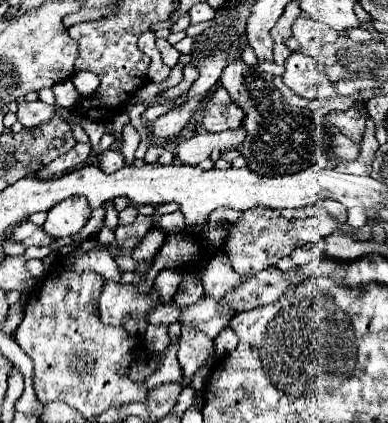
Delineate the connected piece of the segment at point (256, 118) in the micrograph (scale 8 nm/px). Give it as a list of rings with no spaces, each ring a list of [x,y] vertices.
[[[243,61],[227,65],[221,77],[221,85],[229,91],[231,101],[245,113],[241,127],[247,135],[237,149],[247,159],[247,167],[251,171],[267,177],[277,177],[299,173],[319,163],[321,157],[327,165],[357,159],[359,145],[351,143],[337,131],[337,127],[327,125],[323,117],[315,117],[309,109],[289,107],[289,103],[273,85],[273,75],[263,73],[259,65],[245,65]]]

